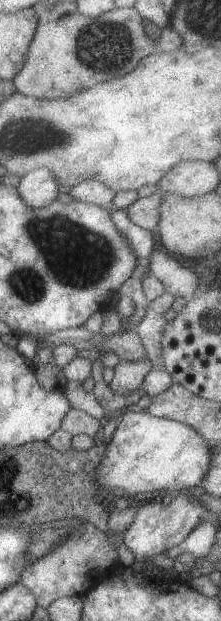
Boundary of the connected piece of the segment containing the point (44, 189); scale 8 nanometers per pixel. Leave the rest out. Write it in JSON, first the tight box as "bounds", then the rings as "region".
{"bounds":[19,167,59,209],"region":[[[39,167],[22,178],[19,188],[27,204],[42,209],[58,200],[59,185],[52,168]]]}

